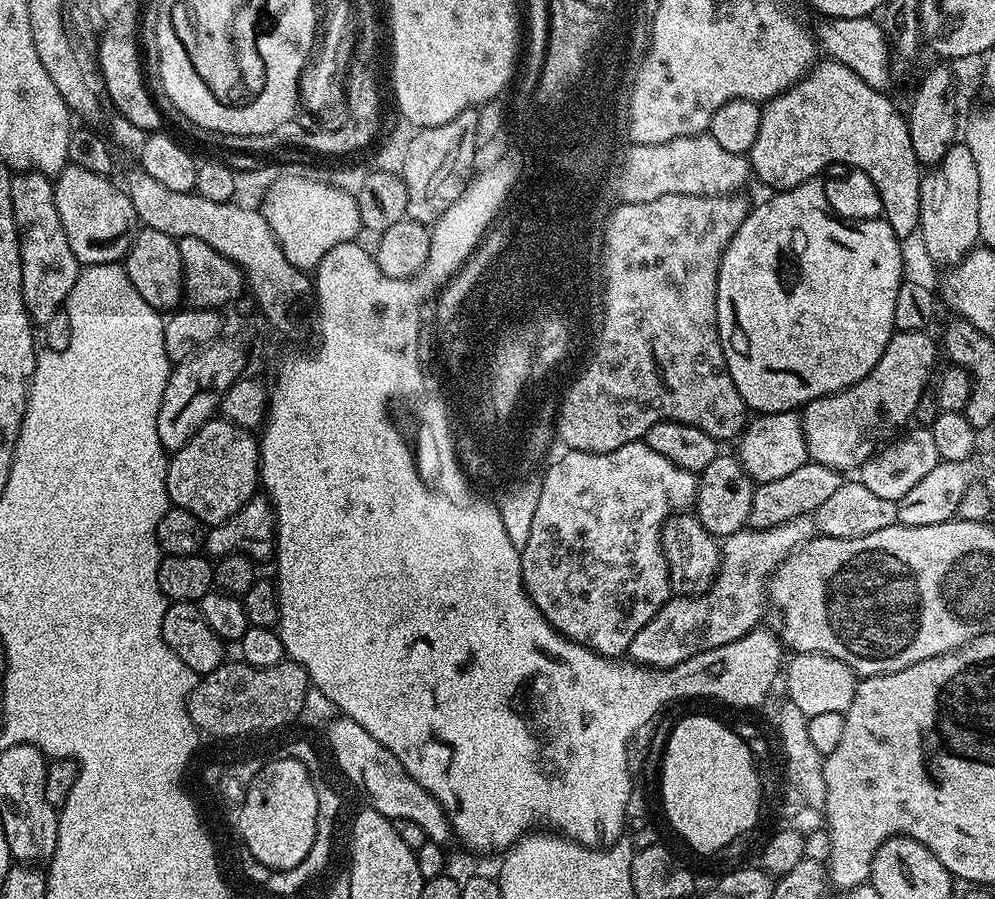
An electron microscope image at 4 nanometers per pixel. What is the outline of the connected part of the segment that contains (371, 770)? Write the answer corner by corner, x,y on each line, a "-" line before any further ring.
345,715
333,719
327,728
328,744
332,747
332,756
336,759
337,766
368,795
367,803
375,812
381,812
391,821
409,819
418,823
427,839
436,844
447,845
448,839
453,839
452,825
448,823
444,807
404,769
402,762
398,762
398,758
390,754
386,746
382,746
382,742
378,742
378,738
362,730
358,722

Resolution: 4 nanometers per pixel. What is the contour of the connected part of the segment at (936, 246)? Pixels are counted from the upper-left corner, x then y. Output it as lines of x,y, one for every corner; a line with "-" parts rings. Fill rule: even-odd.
962,142
953,143
942,162
933,165
920,182
920,236
928,248
928,254
937,265
954,266
967,256
979,241
978,226
978,168
974,156

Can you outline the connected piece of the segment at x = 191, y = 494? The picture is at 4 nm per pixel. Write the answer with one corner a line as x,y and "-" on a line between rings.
223,418
207,420
198,430
198,434
194,434
194,438
186,442
186,446
171,453
166,474
169,501
177,508
189,511
204,526
221,524
226,522
226,518
238,514
238,510
242,510
242,506
246,506
246,502
257,495
259,467
260,445
249,429
239,428
237,424

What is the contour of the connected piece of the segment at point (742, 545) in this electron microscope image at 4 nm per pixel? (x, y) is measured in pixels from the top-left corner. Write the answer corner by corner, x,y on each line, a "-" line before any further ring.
799,516
788,522
782,522
778,526
769,528
754,528
745,526
723,541
720,554
720,569
717,570
712,582
712,587
703,594
695,596
677,595
670,598
634,634
634,642
630,642
627,655
635,663
646,668
663,668
665,670
686,662
691,656
697,656
705,648
717,648
723,644
729,644
735,640
741,640
747,632
761,623
760,618
766,608
766,597
768,594
768,581
776,567
788,557
789,553
796,551
801,544
813,539
817,535
816,522
812,516

